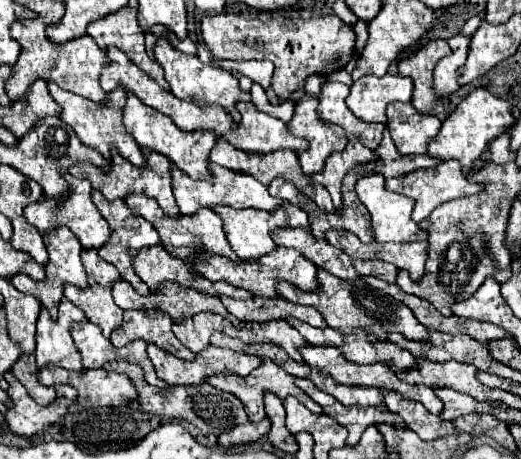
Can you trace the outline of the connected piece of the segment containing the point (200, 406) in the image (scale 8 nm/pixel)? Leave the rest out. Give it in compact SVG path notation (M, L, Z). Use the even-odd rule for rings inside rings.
M110 361L102 369L110 369L110 371L124 373L124 375L130 377L130 381L134 383L134 387L138 391L138 397L132 403L132 407L144 409L144 411L154 413L154 415L184 419L184 421L196 425L204 435L210 435L210 433L220 435L222 431L232 429L232 427L248 421L248 417L246 417L246 413L242 409L242 403L234 395L224 393L220 389L214 389L208 383L202 383L202 385L176 385L176 387L158 389L158 387L152 387L152 385L148 385L144 381L144 371L138 365L130 365L130 363L122 363L122 361Z

